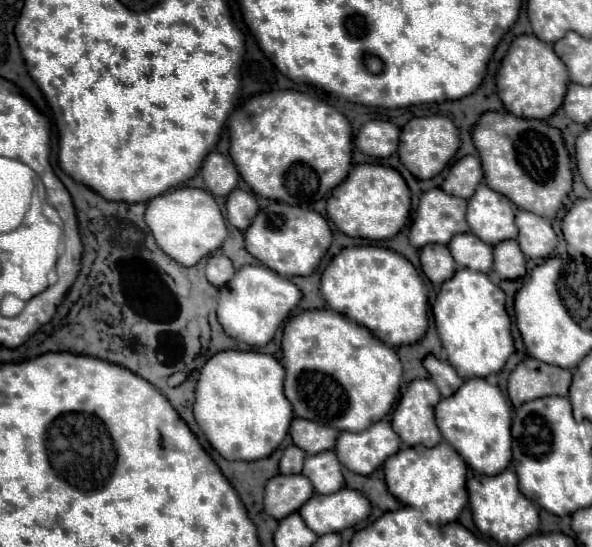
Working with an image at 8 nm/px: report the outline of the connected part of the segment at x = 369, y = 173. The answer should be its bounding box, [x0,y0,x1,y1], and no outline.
[326,163,410,241]

